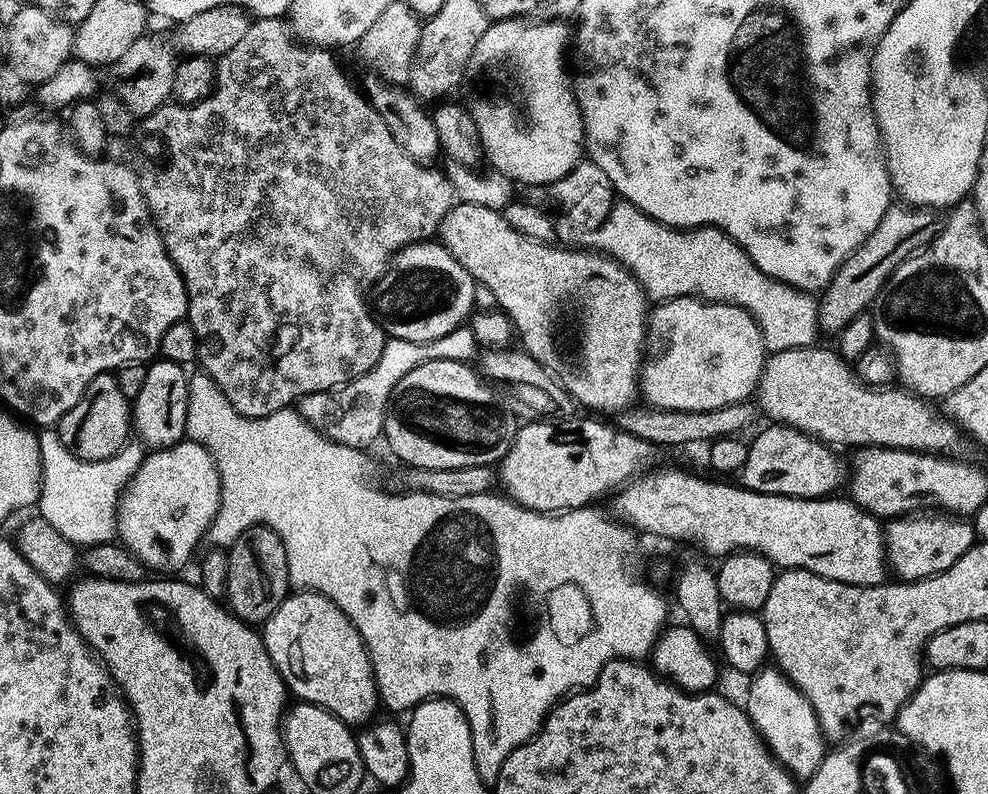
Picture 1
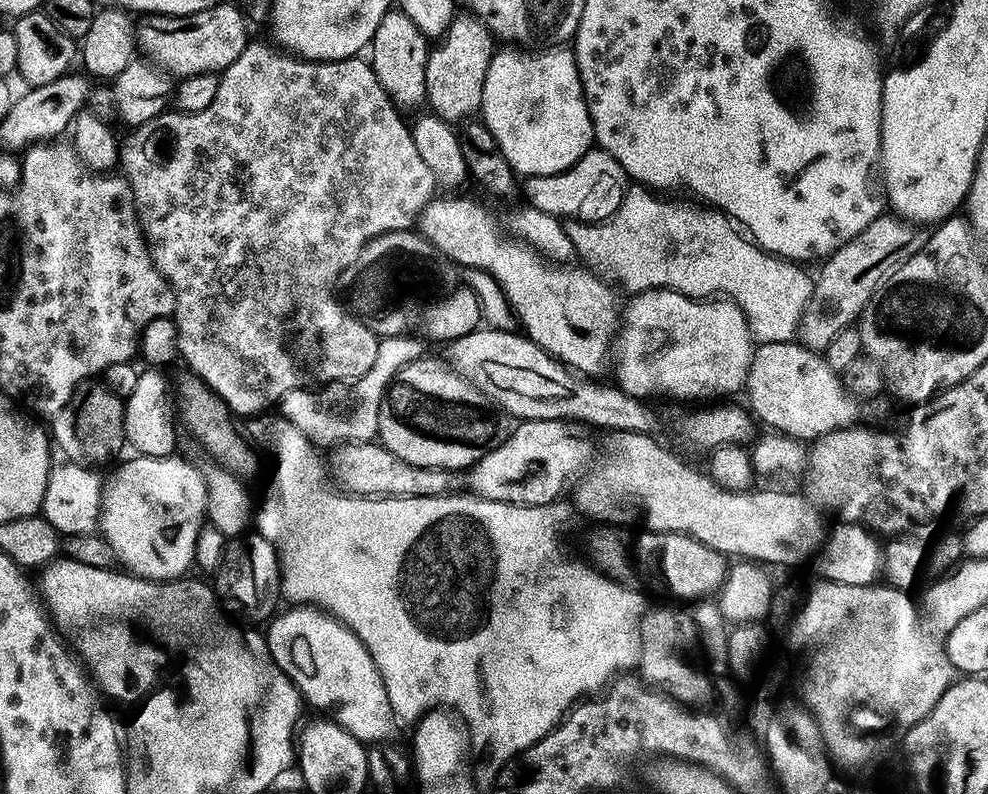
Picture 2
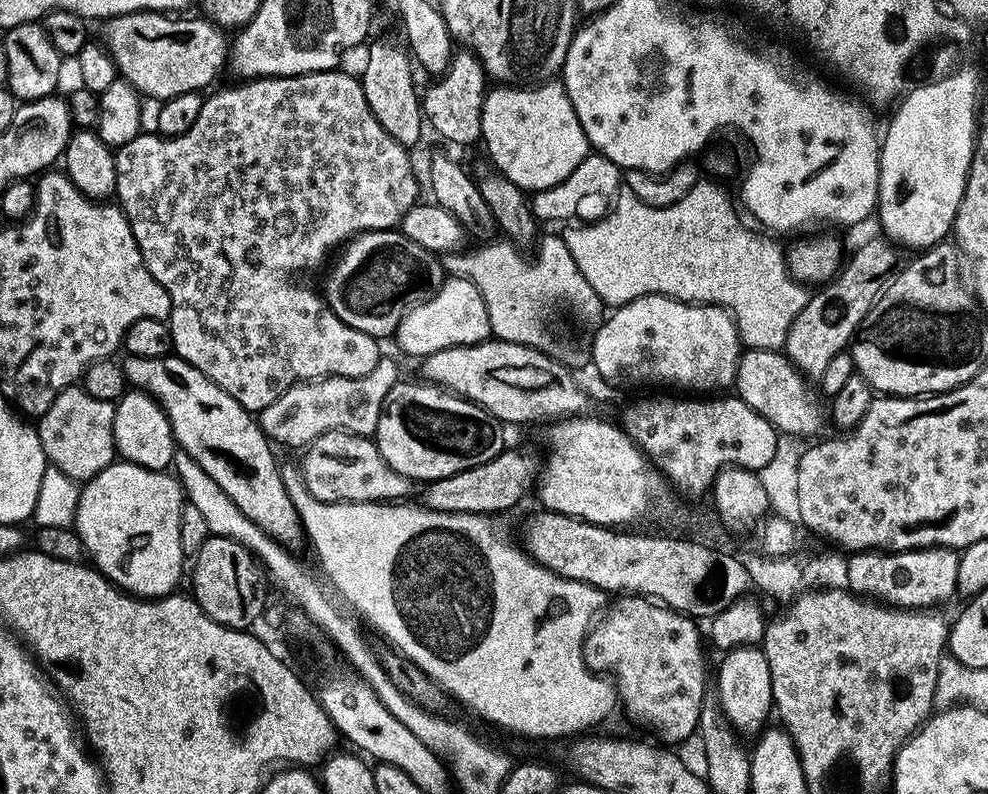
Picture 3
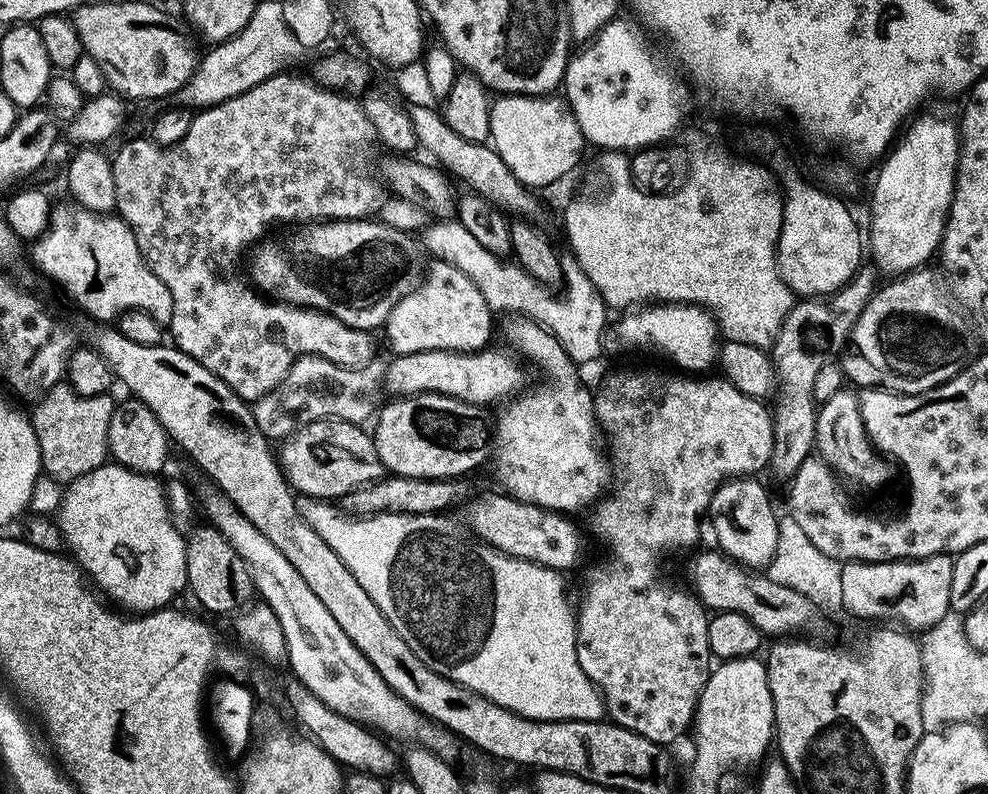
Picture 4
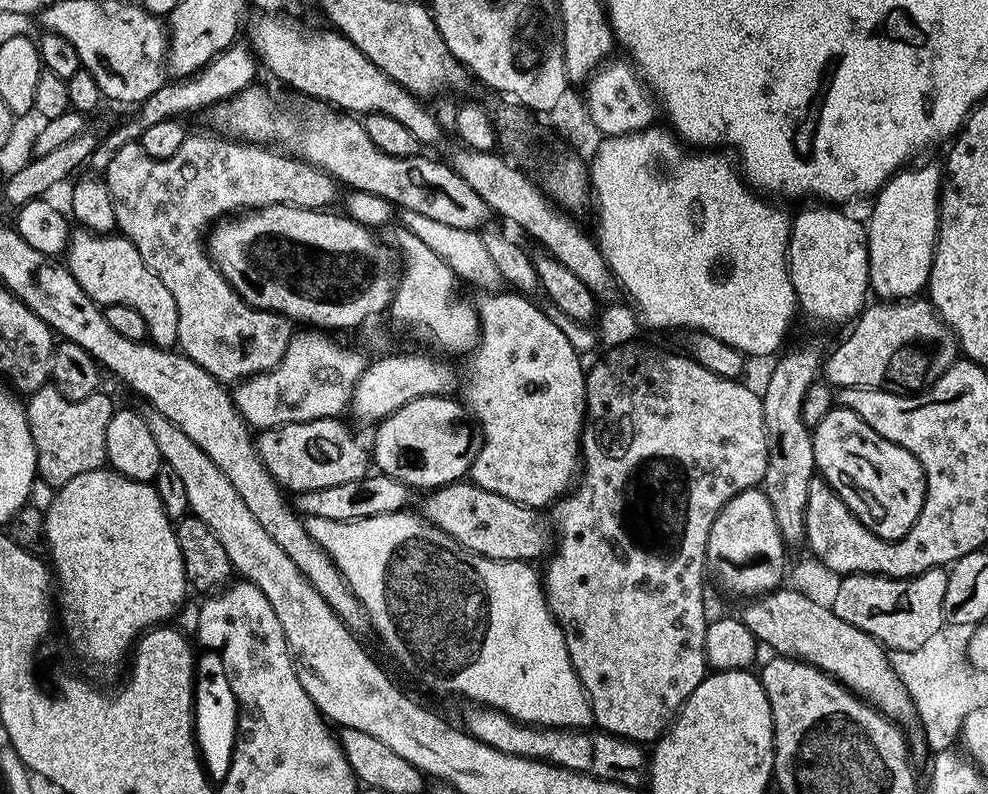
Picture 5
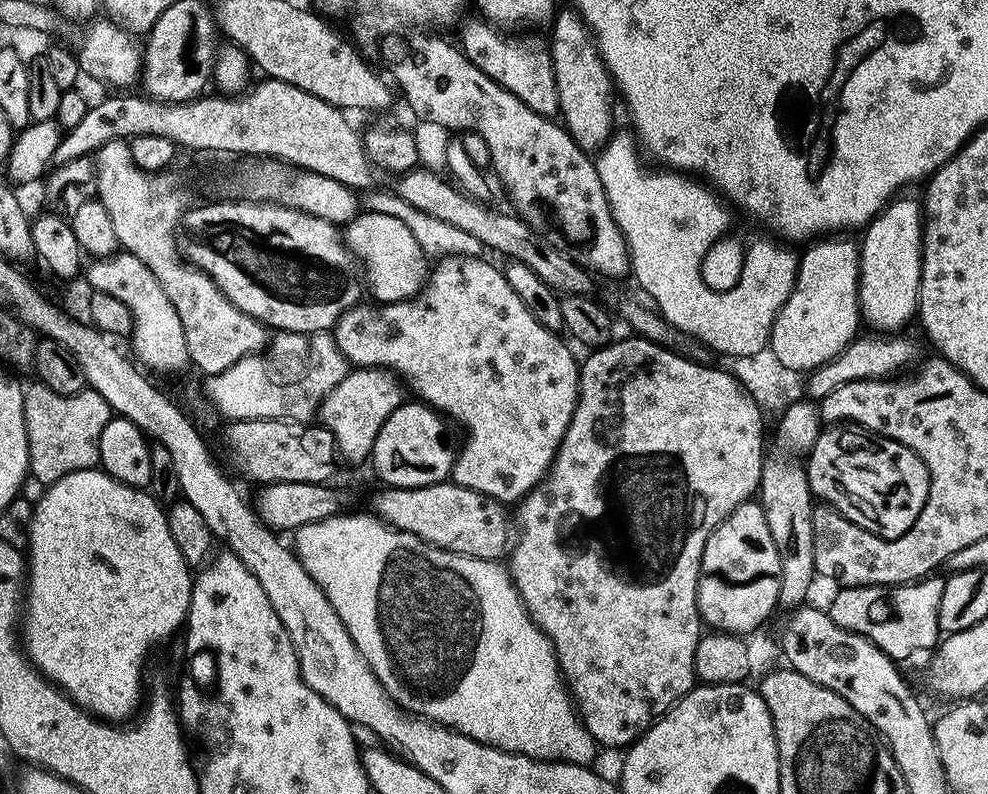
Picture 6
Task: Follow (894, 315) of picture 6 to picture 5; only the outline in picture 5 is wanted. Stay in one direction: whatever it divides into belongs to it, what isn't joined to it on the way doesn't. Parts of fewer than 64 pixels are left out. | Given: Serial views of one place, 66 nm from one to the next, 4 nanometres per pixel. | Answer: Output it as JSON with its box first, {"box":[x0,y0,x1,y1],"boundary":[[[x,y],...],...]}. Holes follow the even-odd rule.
{"box":[866,164,942,302],"boundary":[[[924,164],[921,168],[905,167],[889,176],[883,188],[875,193],[872,217],[866,220],[869,248],[868,282],[873,293],[877,292],[884,302],[895,302],[916,298],[925,291],[928,275],[932,269],[932,259],[936,253],[936,235],[940,229],[940,190],[942,168],[936,164]]]}

